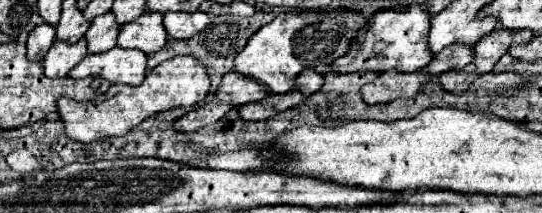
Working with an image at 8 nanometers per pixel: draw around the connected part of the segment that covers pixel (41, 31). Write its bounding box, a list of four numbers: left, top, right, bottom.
[26,25,56,63]

